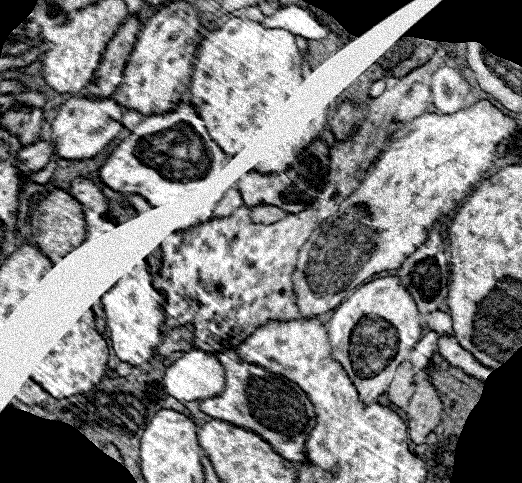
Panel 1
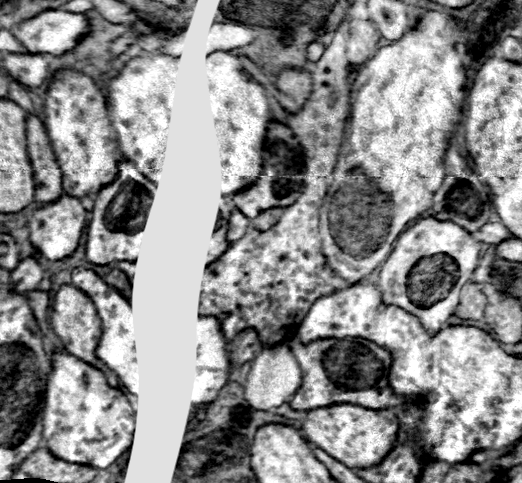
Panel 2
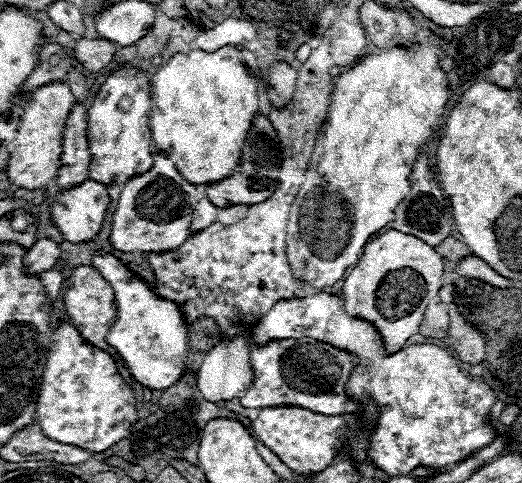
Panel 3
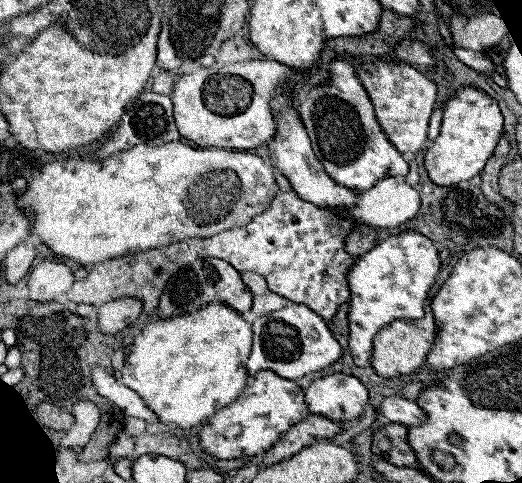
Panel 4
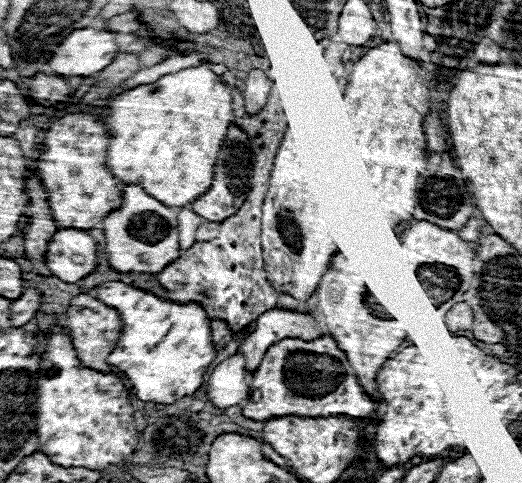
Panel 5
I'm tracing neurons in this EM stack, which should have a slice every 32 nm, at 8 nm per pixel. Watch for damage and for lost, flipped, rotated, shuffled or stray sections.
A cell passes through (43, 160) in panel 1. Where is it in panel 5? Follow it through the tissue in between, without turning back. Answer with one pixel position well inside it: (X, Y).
(23, 311)

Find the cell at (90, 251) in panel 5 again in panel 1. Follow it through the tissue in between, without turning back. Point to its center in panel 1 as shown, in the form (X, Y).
(83, 127)

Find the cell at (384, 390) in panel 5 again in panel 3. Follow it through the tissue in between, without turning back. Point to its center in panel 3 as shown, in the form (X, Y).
(430, 415)

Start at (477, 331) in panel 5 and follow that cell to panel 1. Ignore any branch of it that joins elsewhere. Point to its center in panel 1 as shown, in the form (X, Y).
(423, 410)

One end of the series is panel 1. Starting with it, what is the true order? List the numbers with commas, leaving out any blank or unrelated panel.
1, 2, 3, 4, 5

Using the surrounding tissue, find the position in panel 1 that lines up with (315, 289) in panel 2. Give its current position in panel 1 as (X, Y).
(266, 314)

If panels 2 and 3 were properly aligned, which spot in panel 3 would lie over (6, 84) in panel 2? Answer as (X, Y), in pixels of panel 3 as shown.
(65, 66)

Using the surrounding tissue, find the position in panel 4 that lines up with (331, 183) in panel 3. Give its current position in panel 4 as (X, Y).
(174, 211)

